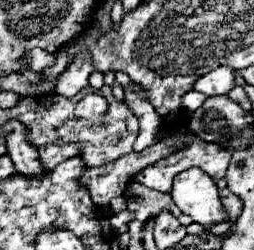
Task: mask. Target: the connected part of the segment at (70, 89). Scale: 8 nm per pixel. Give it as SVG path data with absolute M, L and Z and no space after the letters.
M80 54L70 70L66 70L58 82L56 82L56 88L54 92L56 94L62 94L64 98L74 98L74 94L78 94L80 90L84 90L88 86L88 76L92 72L92 64L90 64L90 56L88 54Z

